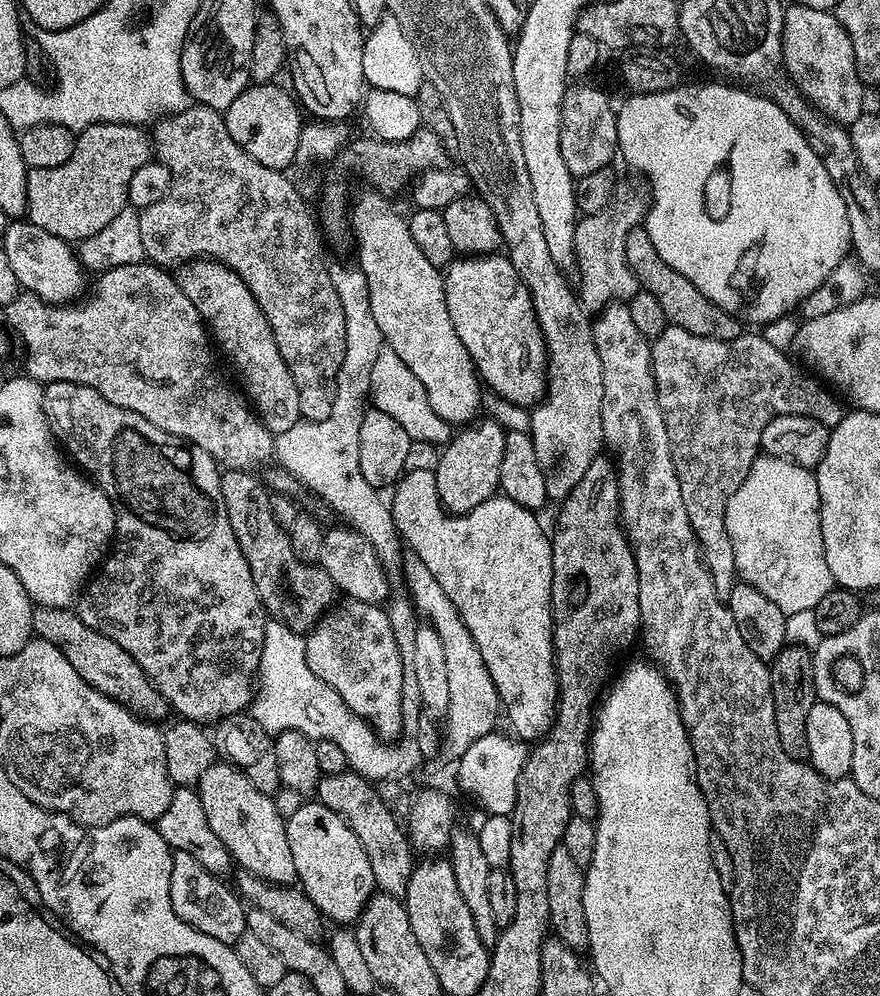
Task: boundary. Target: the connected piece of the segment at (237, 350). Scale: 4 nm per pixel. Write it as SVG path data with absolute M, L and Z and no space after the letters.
M201 258L191 261L179 269L178 283L180 289L186 294L186 298L190 298L190 302L194 302L198 314L206 321L211 339L215 341L218 348L218 343L220 343L221 350L228 355L229 362L236 367L236 372L240 375L241 382L244 383L243 391L246 396L246 391L248 391L247 399L256 415L266 426L266 430L273 434L290 430L290 426L294 426L302 419L298 386L294 386L294 374L290 374L290 370L274 342L274 334L270 330L270 322L266 322L266 314L262 314L258 302L250 294L250 290L242 282L240 275L221 261Z

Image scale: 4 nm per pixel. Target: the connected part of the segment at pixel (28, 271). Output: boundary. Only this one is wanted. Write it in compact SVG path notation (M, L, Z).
M12 222L2 233L2 251L10 260L10 270L14 270L16 279L25 289L35 292L49 304L75 301L85 291L84 276L86 277L77 253L68 252L69 245L62 238L39 230L33 231L33 236L28 236L28 232L30 233L30 228L27 223Z

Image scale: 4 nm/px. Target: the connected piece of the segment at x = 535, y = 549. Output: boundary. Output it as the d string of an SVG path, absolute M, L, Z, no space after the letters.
M424 468L418 469L417 472L412 471L405 471L401 475L391 489L391 492L393 491L392 496L390 495L392 517L396 523L396 529L400 532L401 541L407 545L415 556L422 558L426 570L430 570L430 574L434 574L434 582L438 582L438 586L442 586L446 598L454 604L454 610L462 618L466 630L470 630L470 634L474 638L474 646L478 646L478 654L482 654L482 662L486 662L486 670L498 690L500 707L503 715L505 717L508 715L508 724L513 728L511 731L521 741L539 742L544 739L544 735L550 730L552 719L556 716L556 659L552 656L552 541L549 533L546 528L544 532L539 518L536 517L539 515L533 509L524 508L521 504L503 494L490 497L486 502L482 502L482 506L474 506L474 510L470 510L461 516L449 514L445 512L438 498L435 471L428 469L427 472Z

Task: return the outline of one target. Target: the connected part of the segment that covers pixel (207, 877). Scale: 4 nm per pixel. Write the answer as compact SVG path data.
M179 850L173 851L170 866L170 902L174 906L174 914L178 914L178 918L182 918L182 922L194 926L194 930L198 930L202 934L210 934L210 938L218 938L218 942L234 946L238 942L238 938L242 938L242 934L248 931L246 908L241 897L231 887L228 889L224 883L225 881L221 877L206 870L206 866L201 866L190 854Z

